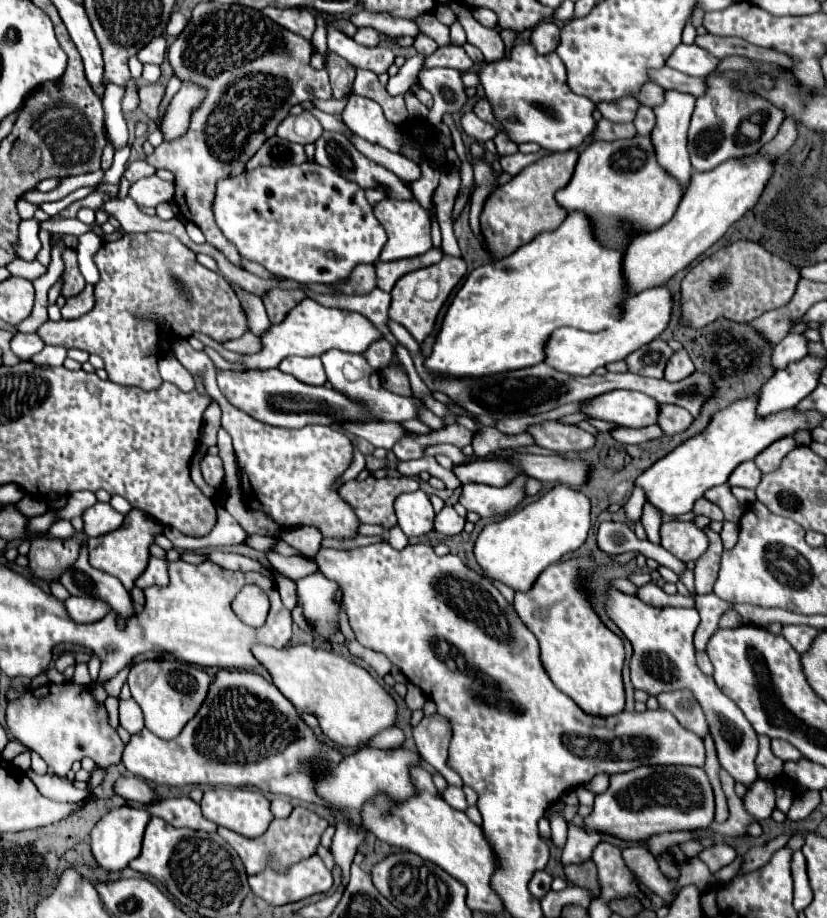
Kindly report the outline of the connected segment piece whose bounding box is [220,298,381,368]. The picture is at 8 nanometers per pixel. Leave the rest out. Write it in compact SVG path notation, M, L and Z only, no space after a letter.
M311 298L301 300L279 324L271 324L267 332L261 336L261 350L257 354L237 354L234 352L220 353L231 363L241 363L246 368L275 368L287 356L321 356L323 352L337 348L345 352L361 354L367 346L381 338L381 332L361 314L325 308Z

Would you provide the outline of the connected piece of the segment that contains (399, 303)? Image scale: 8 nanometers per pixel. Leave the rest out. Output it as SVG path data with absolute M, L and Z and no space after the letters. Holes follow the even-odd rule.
M445 256L437 264L431 264L427 268L419 268L415 272L409 272L409 274L401 276L397 280L397 284L393 286L393 290L391 290L393 300L391 300L391 306L389 306L389 318L393 322L399 322L401 326L405 326L411 332L411 336L415 336L417 342L423 342L423 338L431 334L431 330L435 326L435 318L437 318L441 306L445 304L451 290L465 276L465 272L467 272L467 264L465 264L463 258ZM429 292L433 296L425 296Z

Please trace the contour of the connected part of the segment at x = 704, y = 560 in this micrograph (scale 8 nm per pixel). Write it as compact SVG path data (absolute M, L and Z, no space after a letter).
M709 526L705 528L705 534L709 536L709 548L695 562L695 594L713 592L715 576L719 572L719 562L721 562L721 554L723 554L721 536L717 532L713 532Z

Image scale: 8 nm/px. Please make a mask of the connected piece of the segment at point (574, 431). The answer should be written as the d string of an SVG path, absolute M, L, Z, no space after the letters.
M545 420L539 424L531 424L527 432L533 436L537 446L555 452L587 452L595 446L593 434L561 420Z

